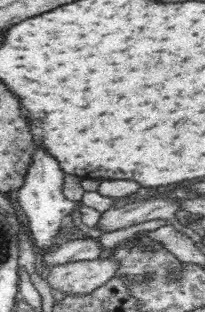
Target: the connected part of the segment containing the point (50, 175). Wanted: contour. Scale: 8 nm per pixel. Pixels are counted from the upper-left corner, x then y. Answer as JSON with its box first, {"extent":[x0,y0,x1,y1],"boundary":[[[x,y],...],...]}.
{"extent":[18,145,77,249],"boundary":[[[35,145],[35,147],[36,151],[31,157],[32,161],[27,171],[26,181],[18,190],[18,201],[22,209],[21,216],[26,222],[28,230],[32,232],[31,236],[35,245],[41,247],[41,249],[48,249],[77,203],[66,199],[64,195],[64,177],[62,177],[64,173],[62,173],[60,165],[56,163],[56,159],[52,159],[52,155],[48,155],[42,147],[38,147],[38,145]]]}

